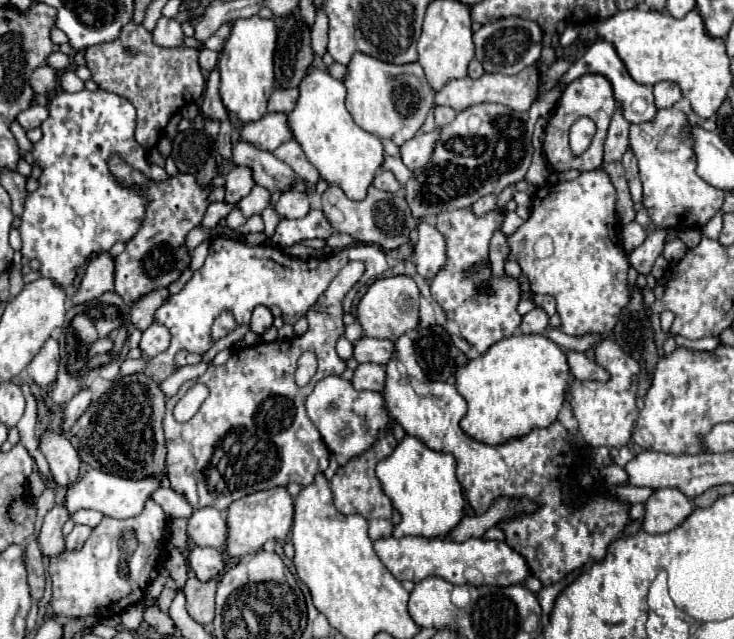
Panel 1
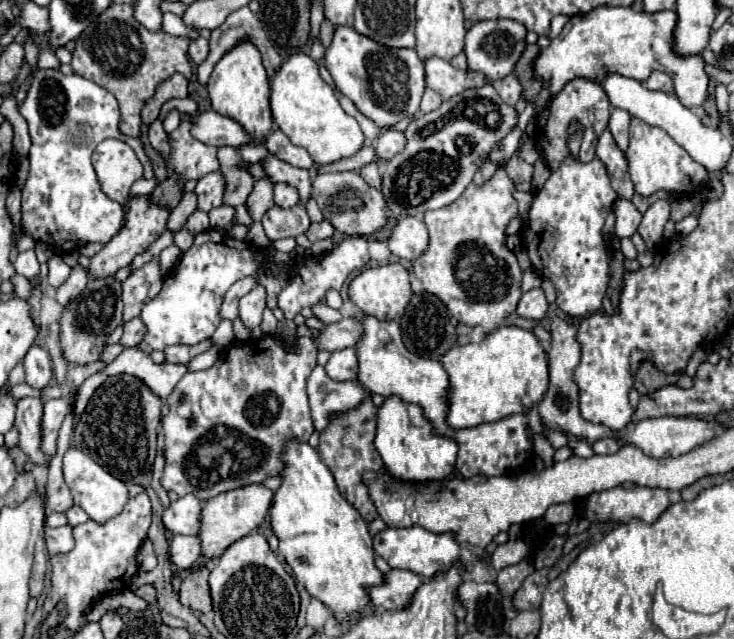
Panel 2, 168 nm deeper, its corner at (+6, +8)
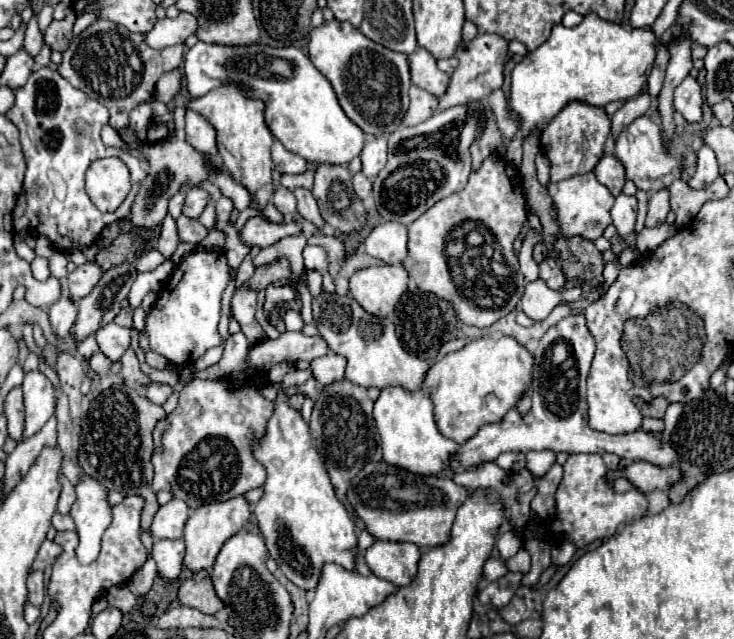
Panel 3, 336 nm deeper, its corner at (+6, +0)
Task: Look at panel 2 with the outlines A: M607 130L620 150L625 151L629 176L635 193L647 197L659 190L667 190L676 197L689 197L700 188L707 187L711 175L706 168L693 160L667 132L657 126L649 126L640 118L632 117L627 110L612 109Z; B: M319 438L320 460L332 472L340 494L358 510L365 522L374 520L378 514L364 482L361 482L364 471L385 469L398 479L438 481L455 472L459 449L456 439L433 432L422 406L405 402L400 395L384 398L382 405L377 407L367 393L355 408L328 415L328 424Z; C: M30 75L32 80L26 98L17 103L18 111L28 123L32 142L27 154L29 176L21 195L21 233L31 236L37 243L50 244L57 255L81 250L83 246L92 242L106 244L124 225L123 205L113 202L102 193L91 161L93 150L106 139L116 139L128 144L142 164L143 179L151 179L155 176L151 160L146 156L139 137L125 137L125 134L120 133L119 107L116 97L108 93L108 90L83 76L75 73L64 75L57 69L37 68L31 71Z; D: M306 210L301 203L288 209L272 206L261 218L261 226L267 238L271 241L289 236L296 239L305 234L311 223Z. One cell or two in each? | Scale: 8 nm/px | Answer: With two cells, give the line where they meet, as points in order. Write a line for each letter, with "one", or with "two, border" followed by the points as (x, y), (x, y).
A: two, border (633, 117), (629, 122), (626, 150)
B: two, border (378, 407), (373, 443), (385, 468)
C: one
D: one

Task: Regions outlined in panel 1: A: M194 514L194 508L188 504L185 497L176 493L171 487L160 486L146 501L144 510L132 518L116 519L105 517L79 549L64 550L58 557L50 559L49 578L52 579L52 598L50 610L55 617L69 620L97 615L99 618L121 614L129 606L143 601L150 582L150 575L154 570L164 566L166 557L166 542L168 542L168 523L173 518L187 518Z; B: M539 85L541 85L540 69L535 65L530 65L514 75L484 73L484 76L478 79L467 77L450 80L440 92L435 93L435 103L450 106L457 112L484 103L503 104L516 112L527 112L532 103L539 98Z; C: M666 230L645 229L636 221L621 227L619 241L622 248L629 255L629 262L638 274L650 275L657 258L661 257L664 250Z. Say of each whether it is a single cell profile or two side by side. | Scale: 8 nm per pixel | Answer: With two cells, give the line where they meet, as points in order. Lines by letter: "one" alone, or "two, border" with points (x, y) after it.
A: two, border (151, 499), (160, 506), (170, 519)
B: one
C: two, border (648, 229), (641, 244), (629, 255)

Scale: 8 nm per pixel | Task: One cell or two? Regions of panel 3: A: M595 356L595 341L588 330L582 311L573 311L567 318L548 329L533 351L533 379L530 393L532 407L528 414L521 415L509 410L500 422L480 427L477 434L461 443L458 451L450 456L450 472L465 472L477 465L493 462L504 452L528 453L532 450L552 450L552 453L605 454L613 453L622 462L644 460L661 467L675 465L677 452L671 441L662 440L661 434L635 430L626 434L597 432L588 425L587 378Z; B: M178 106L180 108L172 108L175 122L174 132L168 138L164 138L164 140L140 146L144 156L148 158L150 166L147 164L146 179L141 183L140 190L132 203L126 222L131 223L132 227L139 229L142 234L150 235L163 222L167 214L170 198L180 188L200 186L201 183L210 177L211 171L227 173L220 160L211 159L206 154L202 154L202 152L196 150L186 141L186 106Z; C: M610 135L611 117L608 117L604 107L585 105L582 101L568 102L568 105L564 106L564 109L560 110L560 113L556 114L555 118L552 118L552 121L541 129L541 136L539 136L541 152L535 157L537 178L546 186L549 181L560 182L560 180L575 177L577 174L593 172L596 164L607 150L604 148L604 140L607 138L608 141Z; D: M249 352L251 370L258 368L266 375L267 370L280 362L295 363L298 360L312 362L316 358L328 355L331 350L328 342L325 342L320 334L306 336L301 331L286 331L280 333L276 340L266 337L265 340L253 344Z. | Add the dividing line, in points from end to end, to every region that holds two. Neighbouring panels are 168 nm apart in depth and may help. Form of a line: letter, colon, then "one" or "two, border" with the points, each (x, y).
A: one
B: one
C: two, border (541, 151), (549, 162), (549, 180)
D: one

